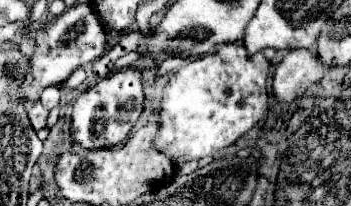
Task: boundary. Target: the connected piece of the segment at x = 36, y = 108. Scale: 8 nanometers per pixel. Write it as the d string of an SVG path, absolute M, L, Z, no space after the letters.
M38 100L38 104L32 104L30 108L28 108L28 114L30 114L30 122L32 122L32 126L36 128L36 130L40 130L40 128L44 128L46 126L46 118L48 118L48 108L44 108L42 106L42 102Z

